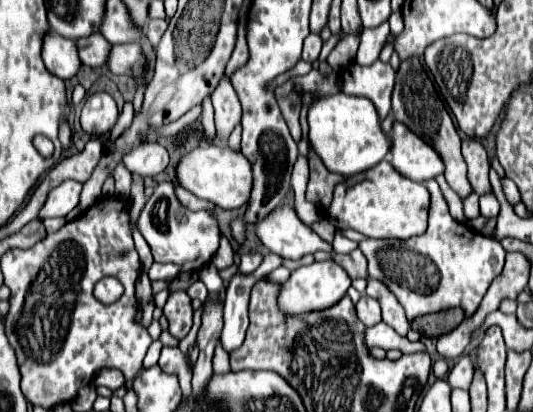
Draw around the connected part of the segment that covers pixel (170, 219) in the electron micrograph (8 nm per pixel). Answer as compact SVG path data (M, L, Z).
M159 183L157 185L157 189L153 191L153 195L149 197L147 205L143 207L143 211L139 215L137 229L141 231L141 235L149 243L151 253L153 253L153 257L155 257L157 263L175 263L175 265L181 267L181 271L199 271L203 265L207 265L213 259L213 255L219 249L219 225L217 225L217 221L207 211L193 213L193 211L185 209L177 201L177 197L175 197L173 183Z

